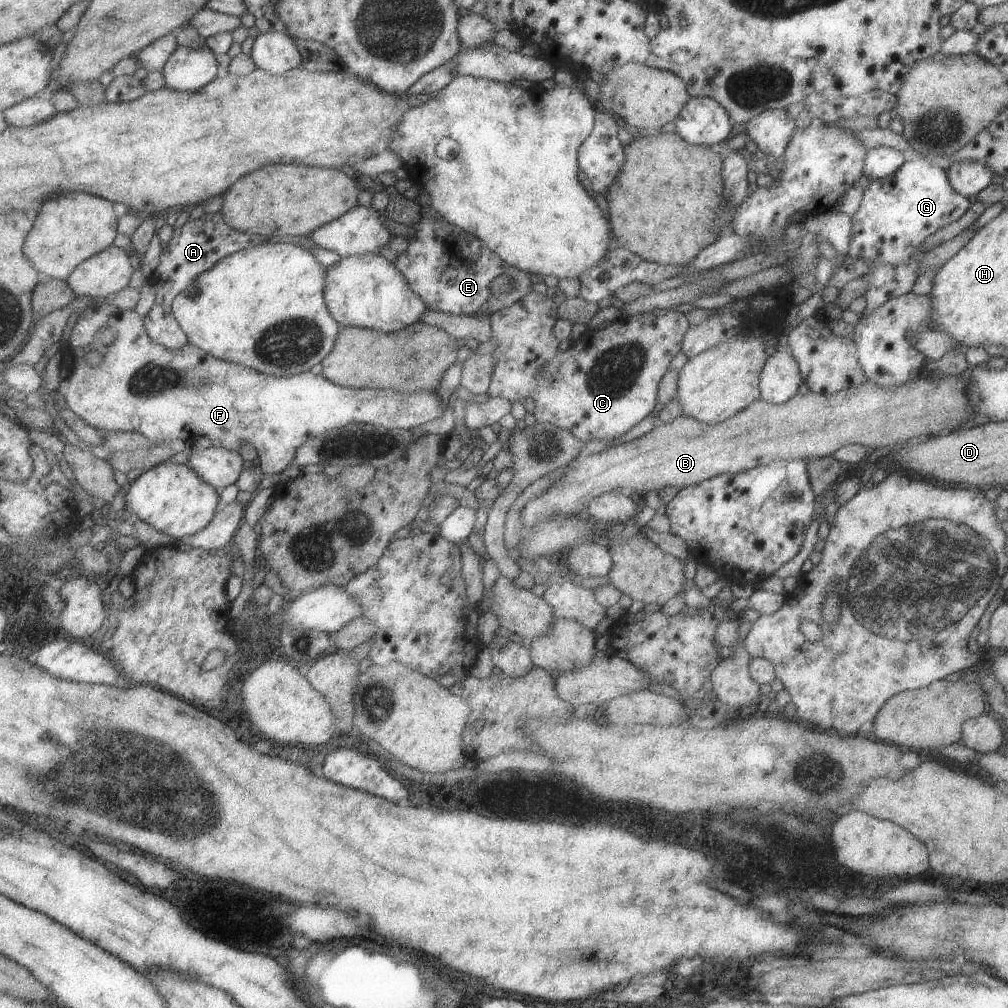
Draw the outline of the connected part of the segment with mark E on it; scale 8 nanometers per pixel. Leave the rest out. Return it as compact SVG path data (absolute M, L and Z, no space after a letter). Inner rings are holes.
M438 213L432 218L423 216L412 229L409 250L398 254L394 263L429 309L454 315L477 316L481 312L492 315L499 309L512 307L533 292L530 273L507 264L475 234L447 222ZM505 275L514 283L515 289L509 294L493 297L493 280Z

